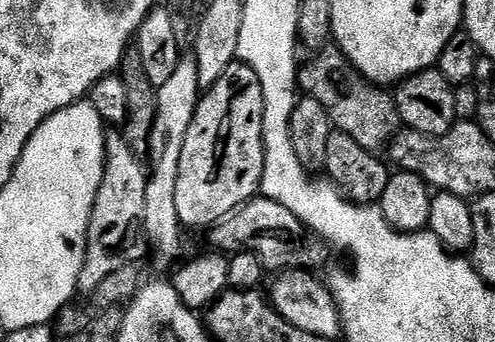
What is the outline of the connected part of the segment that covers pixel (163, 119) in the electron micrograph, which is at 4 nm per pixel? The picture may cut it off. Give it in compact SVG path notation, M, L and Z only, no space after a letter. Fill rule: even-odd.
M181 56L170 80L157 88L156 100L158 113L154 117L154 129L148 142L147 158L150 163L150 174L146 185L146 213L144 214L144 231L160 246L160 251L170 258L180 255L180 231L182 224L178 217L178 205L174 205L174 193L178 181L178 161L182 161L182 145L186 141L186 129L194 121L194 113L200 102L202 88L198 81L198 67L195 56Z

